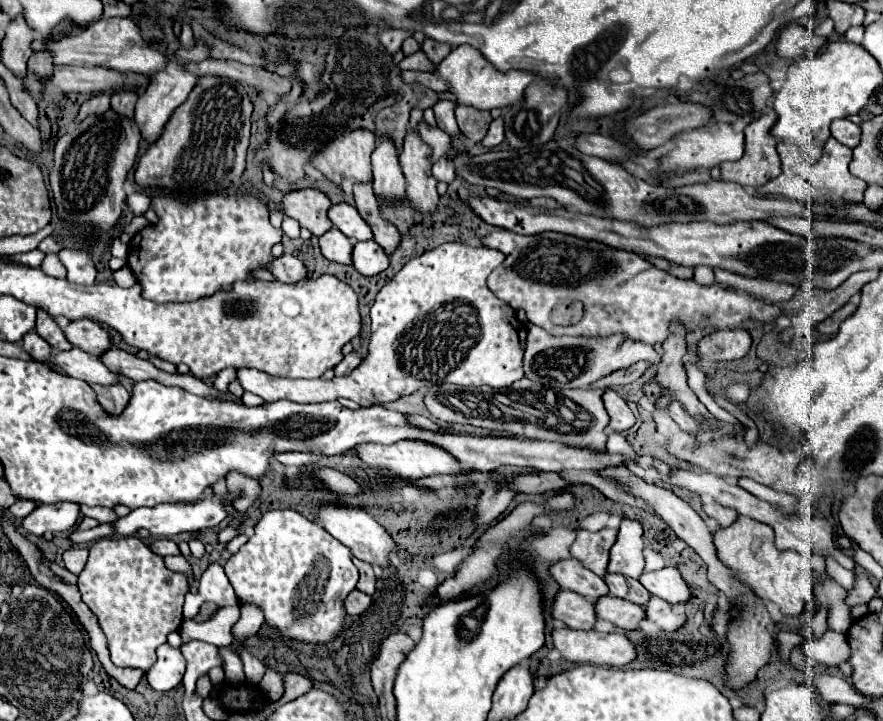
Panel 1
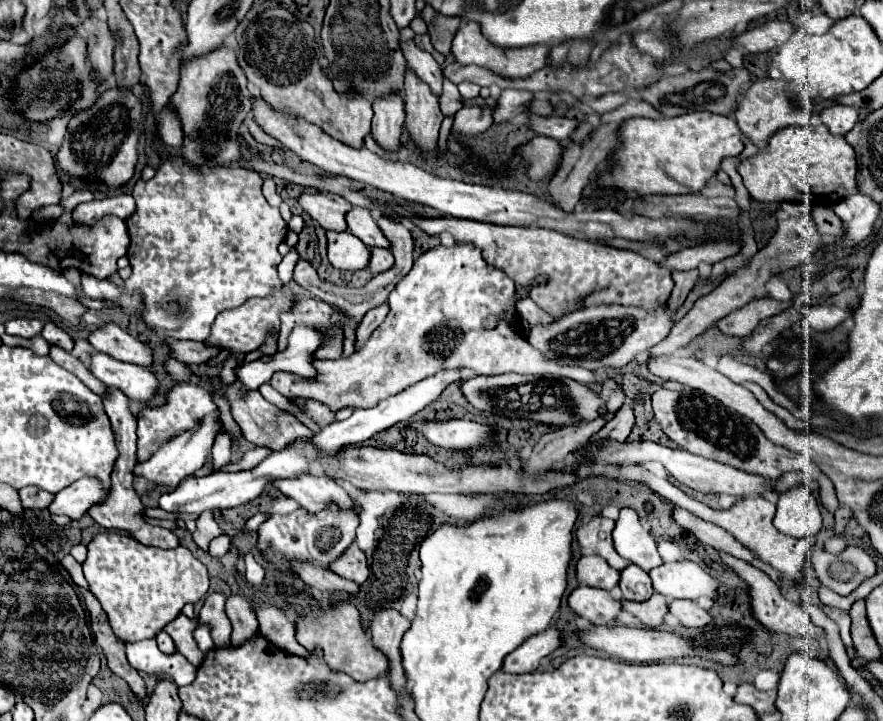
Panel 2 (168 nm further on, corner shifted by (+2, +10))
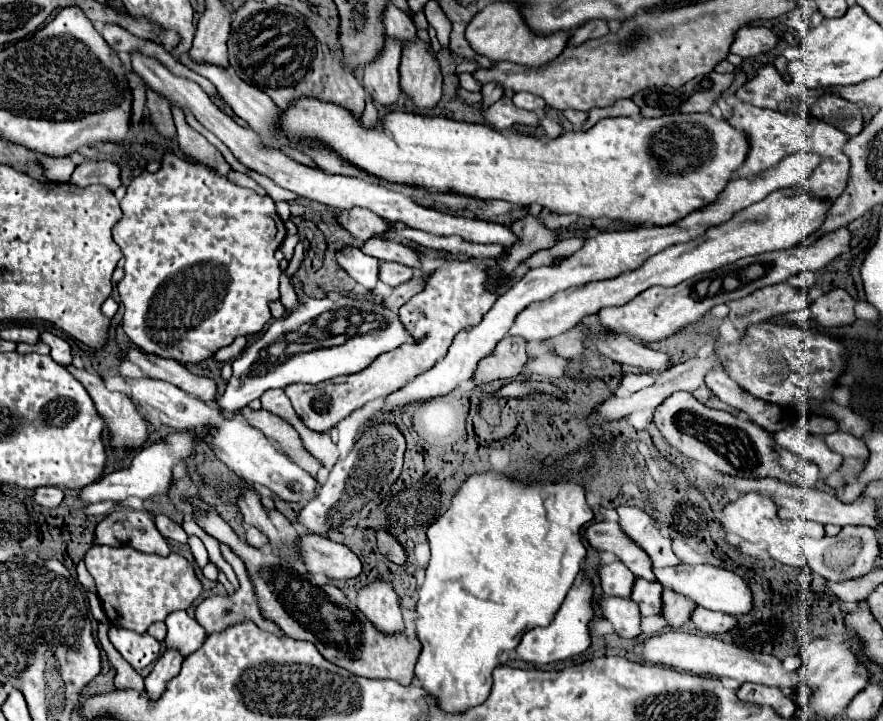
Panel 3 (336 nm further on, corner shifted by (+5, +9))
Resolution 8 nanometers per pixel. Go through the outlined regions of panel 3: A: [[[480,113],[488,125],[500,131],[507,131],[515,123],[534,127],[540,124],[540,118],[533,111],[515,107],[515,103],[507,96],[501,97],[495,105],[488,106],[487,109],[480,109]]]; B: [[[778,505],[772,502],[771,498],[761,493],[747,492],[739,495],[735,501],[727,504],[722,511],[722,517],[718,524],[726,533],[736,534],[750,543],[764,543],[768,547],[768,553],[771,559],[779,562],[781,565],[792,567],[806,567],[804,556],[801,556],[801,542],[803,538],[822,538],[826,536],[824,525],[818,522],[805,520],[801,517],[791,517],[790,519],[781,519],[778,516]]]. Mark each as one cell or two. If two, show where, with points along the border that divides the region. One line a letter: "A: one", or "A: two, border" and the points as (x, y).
A: one
B: one

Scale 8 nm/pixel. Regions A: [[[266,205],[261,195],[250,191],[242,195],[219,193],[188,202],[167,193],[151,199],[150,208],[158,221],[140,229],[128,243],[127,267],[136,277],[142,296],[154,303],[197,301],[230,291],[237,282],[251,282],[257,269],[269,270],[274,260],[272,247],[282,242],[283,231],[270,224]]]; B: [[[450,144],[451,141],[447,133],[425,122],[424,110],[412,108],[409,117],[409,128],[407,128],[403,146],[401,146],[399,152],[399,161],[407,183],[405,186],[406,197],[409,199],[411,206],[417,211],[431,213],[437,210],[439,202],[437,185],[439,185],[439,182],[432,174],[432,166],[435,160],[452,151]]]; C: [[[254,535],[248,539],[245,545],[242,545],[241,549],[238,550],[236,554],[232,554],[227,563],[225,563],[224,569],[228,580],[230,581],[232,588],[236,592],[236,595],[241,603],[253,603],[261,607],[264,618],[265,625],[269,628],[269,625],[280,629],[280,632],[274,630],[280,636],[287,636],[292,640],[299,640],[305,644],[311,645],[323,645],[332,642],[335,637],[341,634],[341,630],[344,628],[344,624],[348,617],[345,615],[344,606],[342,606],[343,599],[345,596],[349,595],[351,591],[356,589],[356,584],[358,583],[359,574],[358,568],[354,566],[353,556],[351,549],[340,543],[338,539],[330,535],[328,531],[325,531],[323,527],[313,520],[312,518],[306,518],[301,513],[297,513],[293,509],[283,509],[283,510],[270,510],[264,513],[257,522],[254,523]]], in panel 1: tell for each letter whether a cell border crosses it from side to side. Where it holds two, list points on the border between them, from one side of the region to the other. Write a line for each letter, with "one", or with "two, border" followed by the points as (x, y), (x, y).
A: one
B: two, border (424, 122), (418, 127), (418, 132), (429, 145), (432, 151), (430, 158), (433, 161)
C: one

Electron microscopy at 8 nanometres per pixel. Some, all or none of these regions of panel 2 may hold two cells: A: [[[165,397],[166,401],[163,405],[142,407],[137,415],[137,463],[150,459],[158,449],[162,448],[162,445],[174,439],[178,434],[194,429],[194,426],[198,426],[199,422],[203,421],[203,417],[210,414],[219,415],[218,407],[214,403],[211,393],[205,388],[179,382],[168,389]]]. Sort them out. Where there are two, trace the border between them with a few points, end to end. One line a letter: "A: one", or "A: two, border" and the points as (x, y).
A: one

